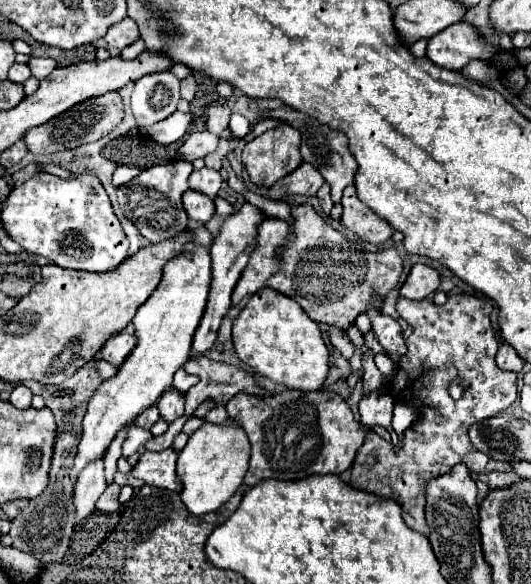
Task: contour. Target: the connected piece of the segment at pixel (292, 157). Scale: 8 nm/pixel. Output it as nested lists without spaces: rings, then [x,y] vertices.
[[[287,124],[267,130],[261,136],[257,136],[255,140],[247,142],[243,148],[243,166],[245,166],[252,183],[270,188],[277,180],[291,174],[303,162],[303,158],[299,154],[299,144],[301,144],[301,134]]]

